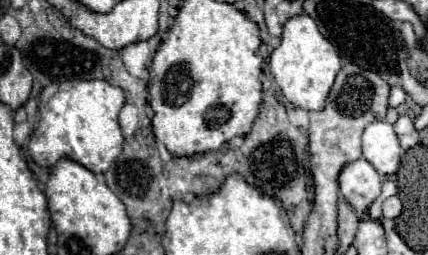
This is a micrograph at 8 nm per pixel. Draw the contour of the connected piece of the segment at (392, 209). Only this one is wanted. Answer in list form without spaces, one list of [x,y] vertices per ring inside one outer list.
[[[390,197],[384,201],[382,211],[384,211],[386,219],[396,219],[402,213],[402,201],[398,197]]]

